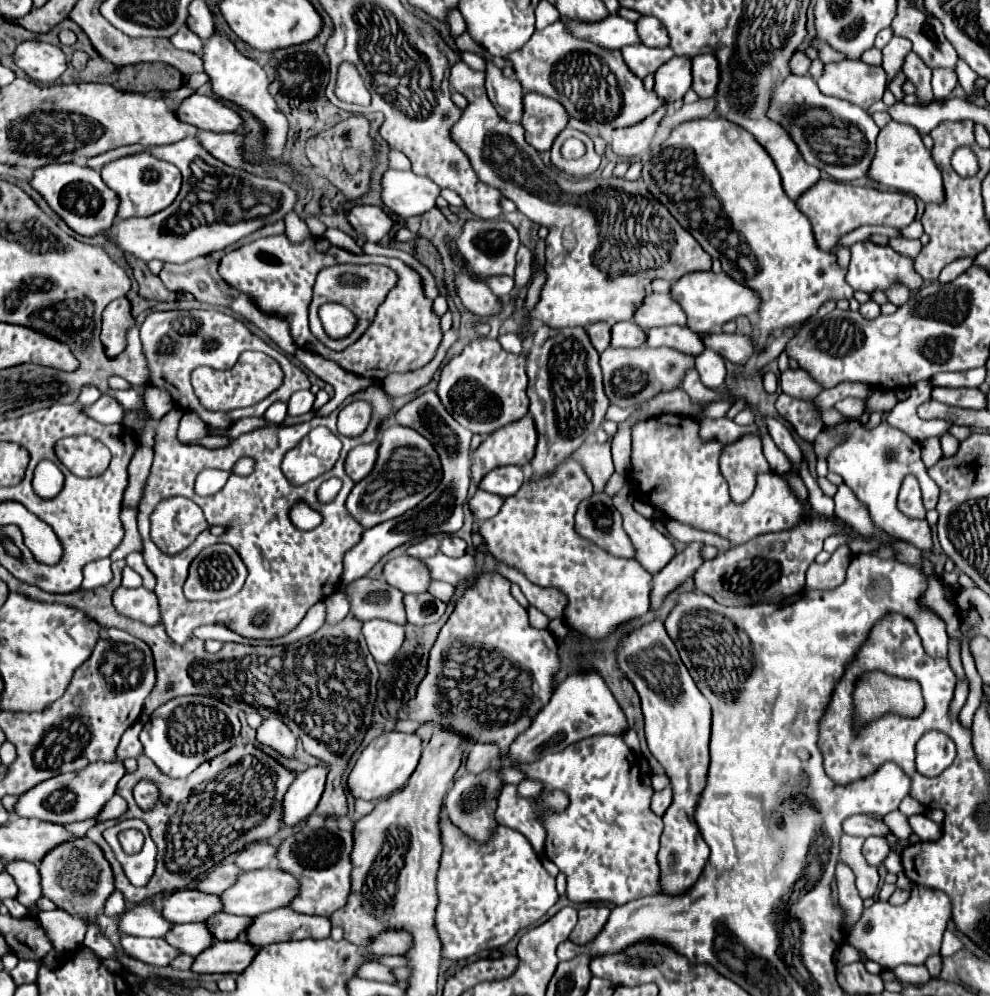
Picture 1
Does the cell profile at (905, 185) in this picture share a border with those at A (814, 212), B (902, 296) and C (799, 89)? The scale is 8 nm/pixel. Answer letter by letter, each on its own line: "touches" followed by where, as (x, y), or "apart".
A: touches (904, 192)
B: apart
C: touches (874, 152)

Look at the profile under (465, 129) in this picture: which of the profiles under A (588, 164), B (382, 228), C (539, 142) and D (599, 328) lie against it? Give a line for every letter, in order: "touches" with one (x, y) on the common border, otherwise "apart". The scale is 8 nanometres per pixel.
A: touches (572, 176)
B: apart
C: touches (526, 141)
D: touches (600, 321)

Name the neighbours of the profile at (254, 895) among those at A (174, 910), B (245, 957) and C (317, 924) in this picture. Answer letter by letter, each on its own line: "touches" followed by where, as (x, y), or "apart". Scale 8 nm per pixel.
A: touches (223, 902)
B: apart
C: touches (270, 911)

